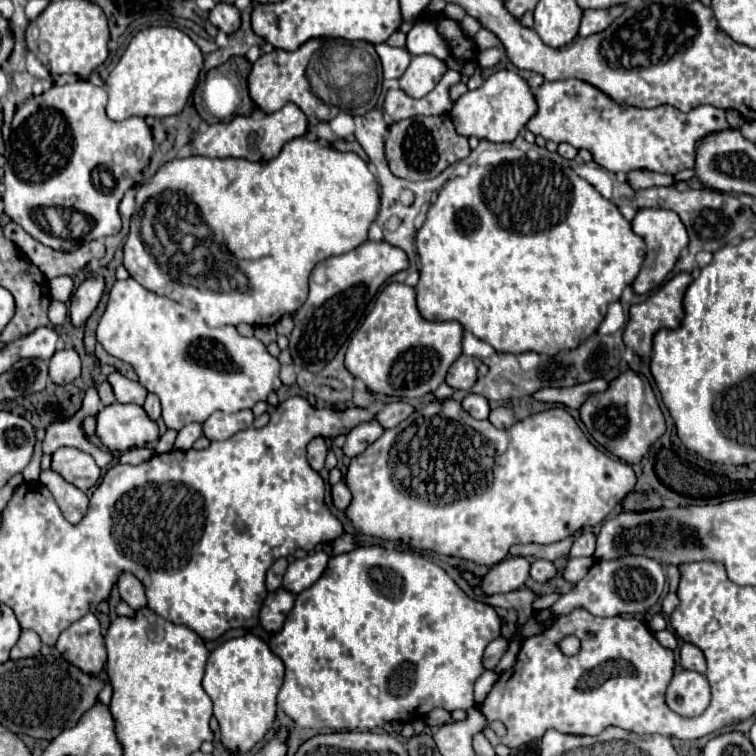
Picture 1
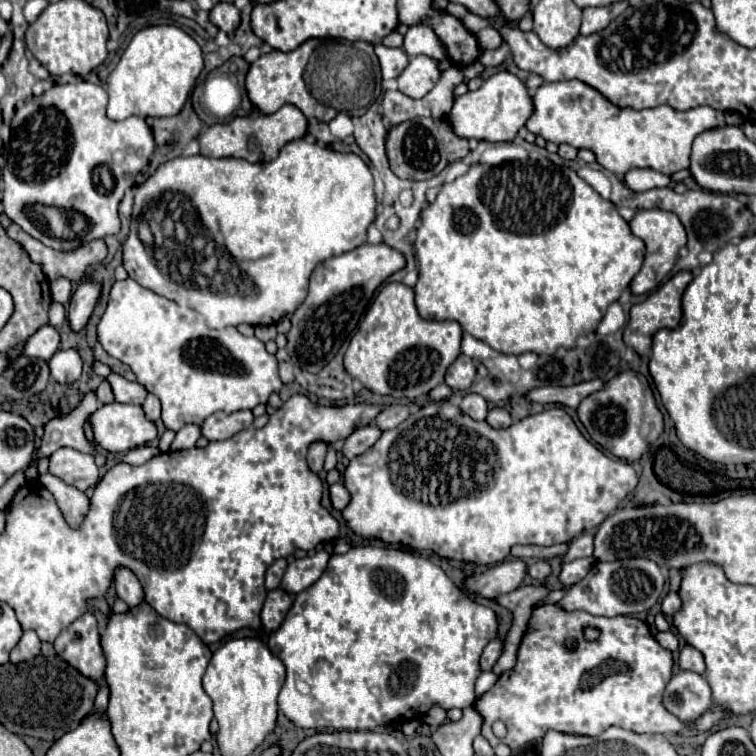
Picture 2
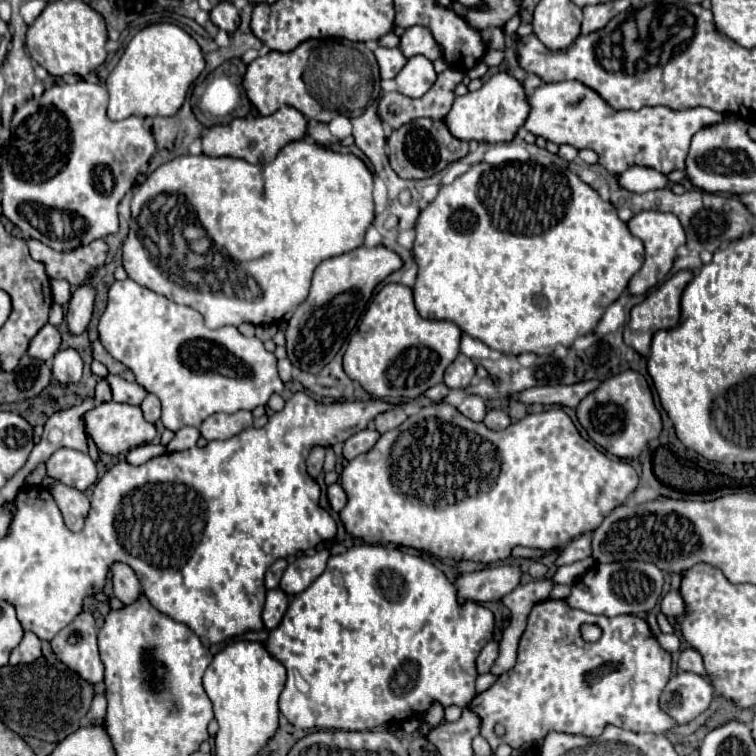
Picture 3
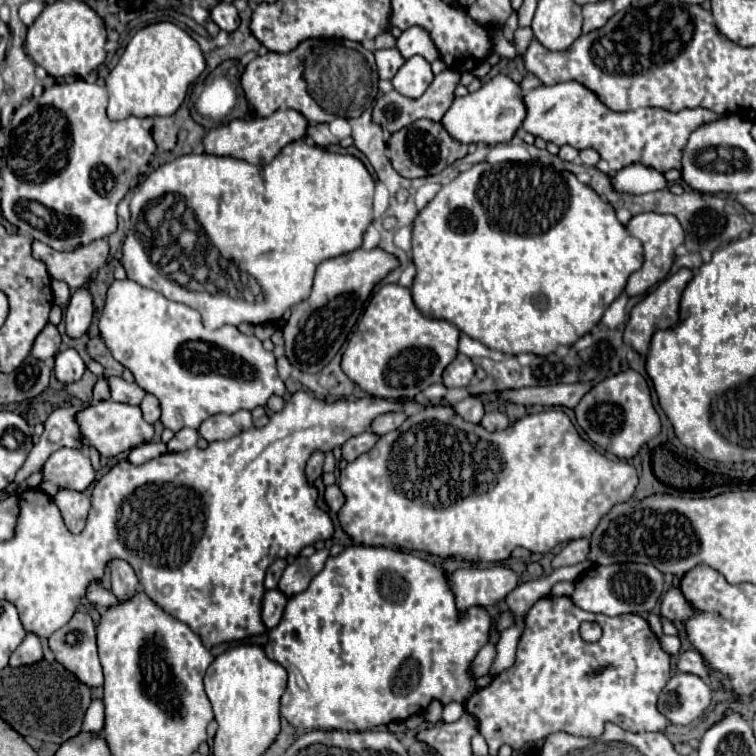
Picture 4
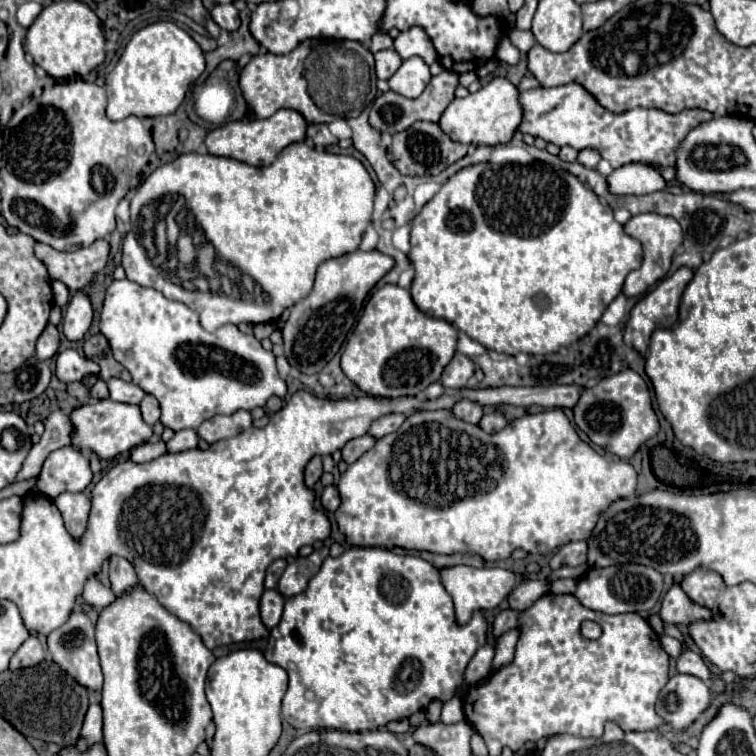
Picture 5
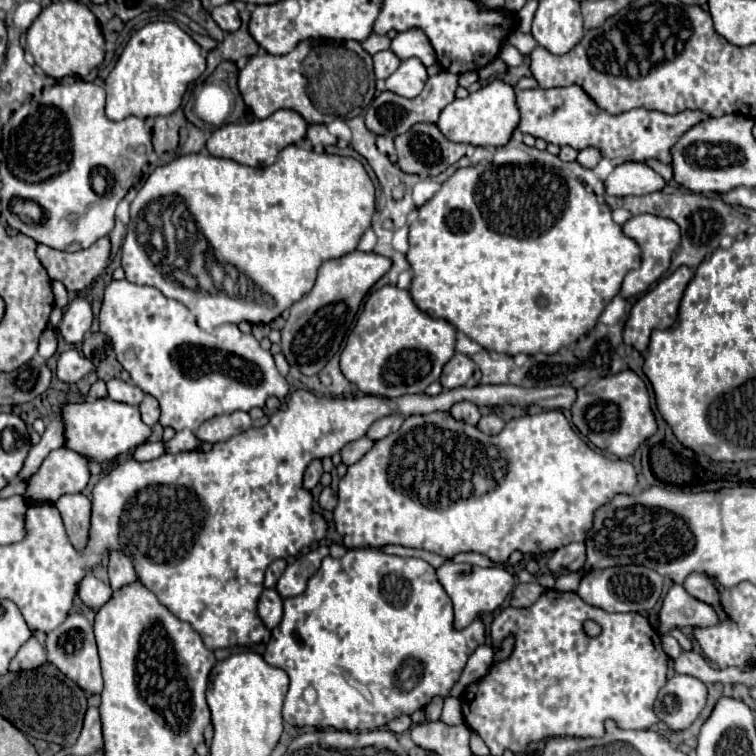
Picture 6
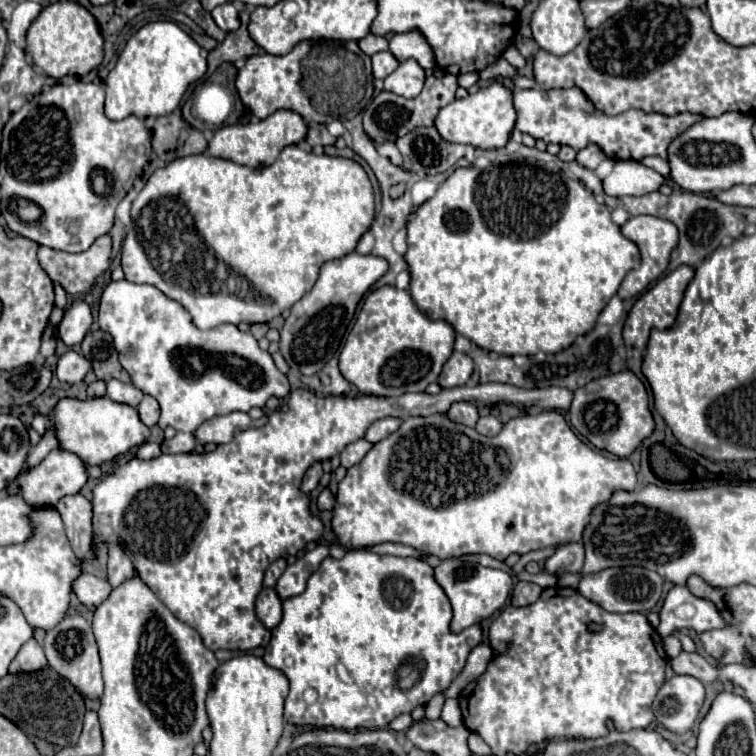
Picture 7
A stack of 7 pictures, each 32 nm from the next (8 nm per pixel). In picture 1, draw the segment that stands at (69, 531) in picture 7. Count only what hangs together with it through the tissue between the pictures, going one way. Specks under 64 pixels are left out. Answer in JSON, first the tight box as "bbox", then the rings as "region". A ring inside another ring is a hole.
{"bbox":[40,468,88,524],"region":[[[48,468],[40,474],[40,482],[52,492],[52,496],[56,498],[56,504],[60,506],[60,510],[68,522],[76,524],[82,520],[84,512],[88,510],[88,496],[82,490],[78,490],[74,484],[66,482],[52,468]]]}

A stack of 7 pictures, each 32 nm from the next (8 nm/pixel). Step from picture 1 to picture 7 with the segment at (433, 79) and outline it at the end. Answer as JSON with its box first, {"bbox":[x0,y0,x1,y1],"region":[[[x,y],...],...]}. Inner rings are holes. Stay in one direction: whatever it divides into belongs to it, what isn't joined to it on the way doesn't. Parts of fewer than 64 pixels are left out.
{"bbox":[384,60,426,98],"region":[[[404,60],[400,66],[384,80],[384,90],[394,92],[404,98],[416,98],[424,86],[426,74],[416,60]]]}

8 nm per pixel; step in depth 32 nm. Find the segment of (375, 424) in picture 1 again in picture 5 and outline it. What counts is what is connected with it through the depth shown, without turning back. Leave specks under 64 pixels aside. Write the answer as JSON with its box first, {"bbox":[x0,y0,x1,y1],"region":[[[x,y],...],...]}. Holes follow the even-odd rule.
{"bbox":[342,434,376,464],"region":[[[364,434],[364,436],[358,436],[358,438],[352,438],[344,444],[342,448],[342,458],[346,464],[352,464],[356,462],[364,452],[368,452],[372,446],[374,446],[376,438],[370,436],[370,434]]]}

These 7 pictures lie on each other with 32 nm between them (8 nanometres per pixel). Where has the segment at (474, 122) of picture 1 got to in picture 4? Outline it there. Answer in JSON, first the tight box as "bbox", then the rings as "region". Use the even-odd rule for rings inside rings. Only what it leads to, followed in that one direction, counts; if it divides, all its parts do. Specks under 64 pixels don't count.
{"bbox":[442,74,526,144],"region":[[[496,74],[488,80],[480,90],[456,98],[450,110],[444,114],[442,124],[448,134],[460,142],[482,142],[482,144],[500,144],[510,142],[516,130],[522,126],[526,118],[526,106],[522,100],[522,88],[512,78],[504,74]]]}

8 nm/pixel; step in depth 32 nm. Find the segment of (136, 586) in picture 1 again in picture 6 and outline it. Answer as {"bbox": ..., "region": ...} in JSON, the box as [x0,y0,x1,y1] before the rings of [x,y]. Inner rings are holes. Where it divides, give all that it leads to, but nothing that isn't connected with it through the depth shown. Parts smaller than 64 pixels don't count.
{"bbox":[108,552,138,592],"region":[[[110,552],[108,576],[110,576],[110,586],[112,586],[114,592],[138,580],[132,562],[124,554],[120,554],[120,552]]]}

